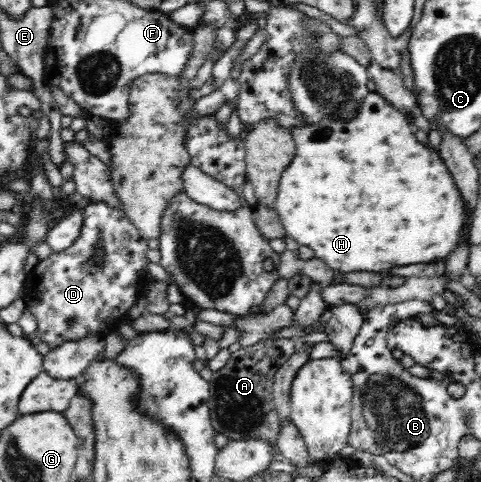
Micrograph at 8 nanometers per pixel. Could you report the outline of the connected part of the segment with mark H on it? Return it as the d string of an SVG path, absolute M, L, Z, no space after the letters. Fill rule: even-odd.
M369 91L361 104L357 106L357 112L349 116L349 120L343 120L340 116L323 116L319 122L309 123L301 128L291 127L296 150L292 161L287 169L281 173L279 180L277 199L273 208L279 216L281 226L283 226L286 236L295 240L300 246L307 246L315 251L315 257L322 260L326 266L336 272L347 273L361 270L361 272L381 272L389 270L395 266L409 266L409 264L419 264L419 262L433 262L433 260L443 260L459 242L461 228L465 224L465 208L461 194L455 186L453 176L449 174L447 166L443 164L441 156L421 142L417 142L414 128L407 117L399 112L388 100L383 98L378 92Z

